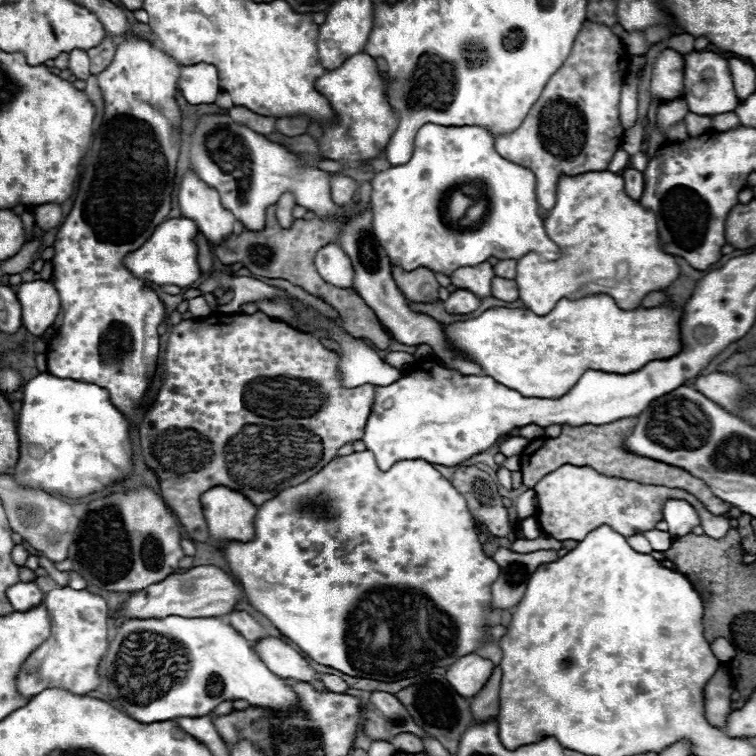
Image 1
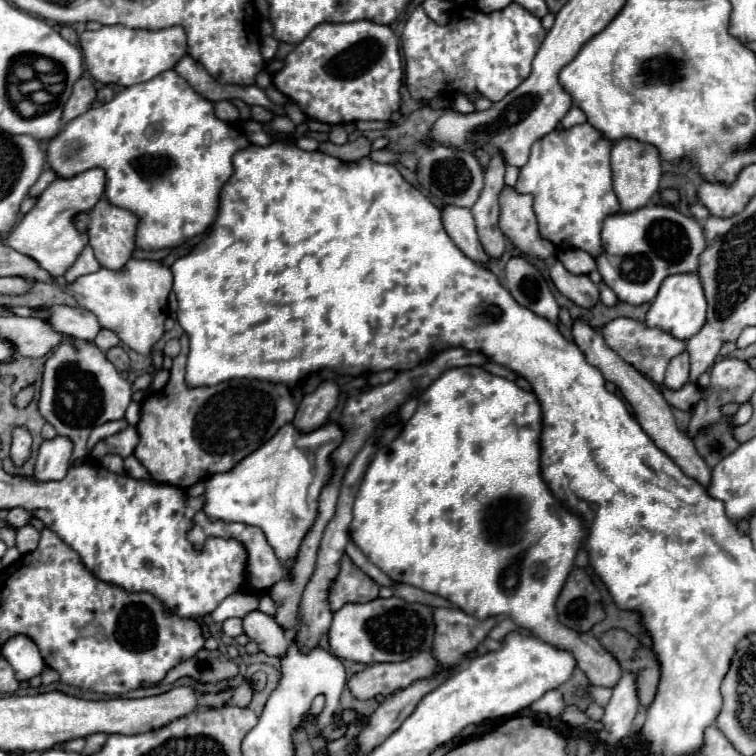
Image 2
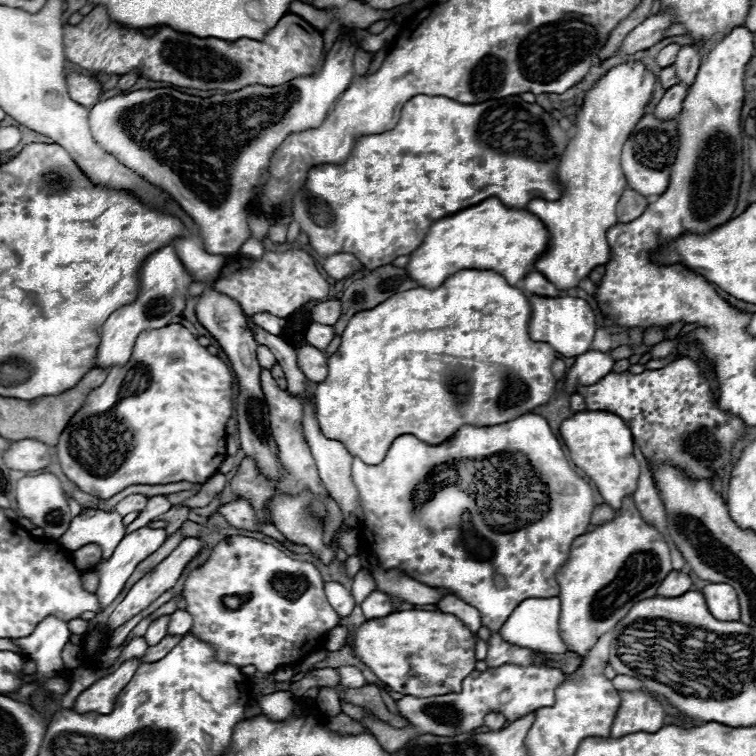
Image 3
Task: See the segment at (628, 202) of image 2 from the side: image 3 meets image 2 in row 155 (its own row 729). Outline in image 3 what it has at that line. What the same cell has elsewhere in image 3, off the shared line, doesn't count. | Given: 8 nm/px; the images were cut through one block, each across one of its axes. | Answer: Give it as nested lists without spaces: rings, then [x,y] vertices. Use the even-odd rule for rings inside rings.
[[[620,692],[620,708],[612,724],[614,738],[634,732],[658,732],[662,726],[664,708],[650,692]]]

